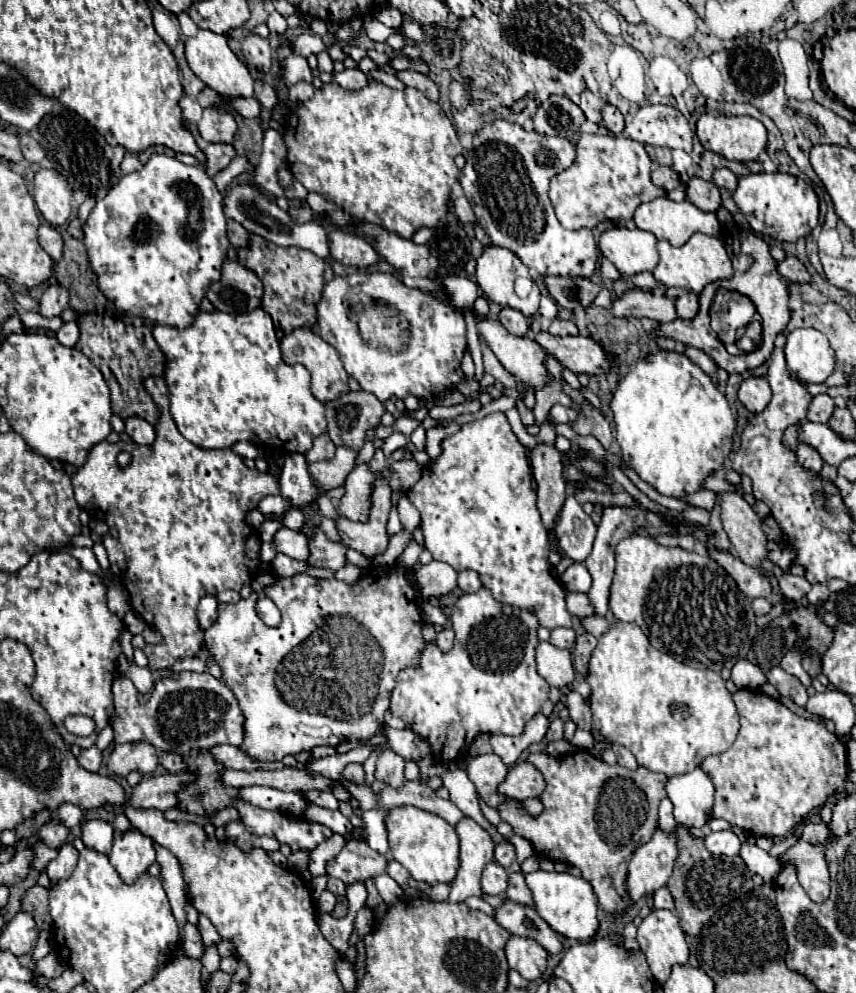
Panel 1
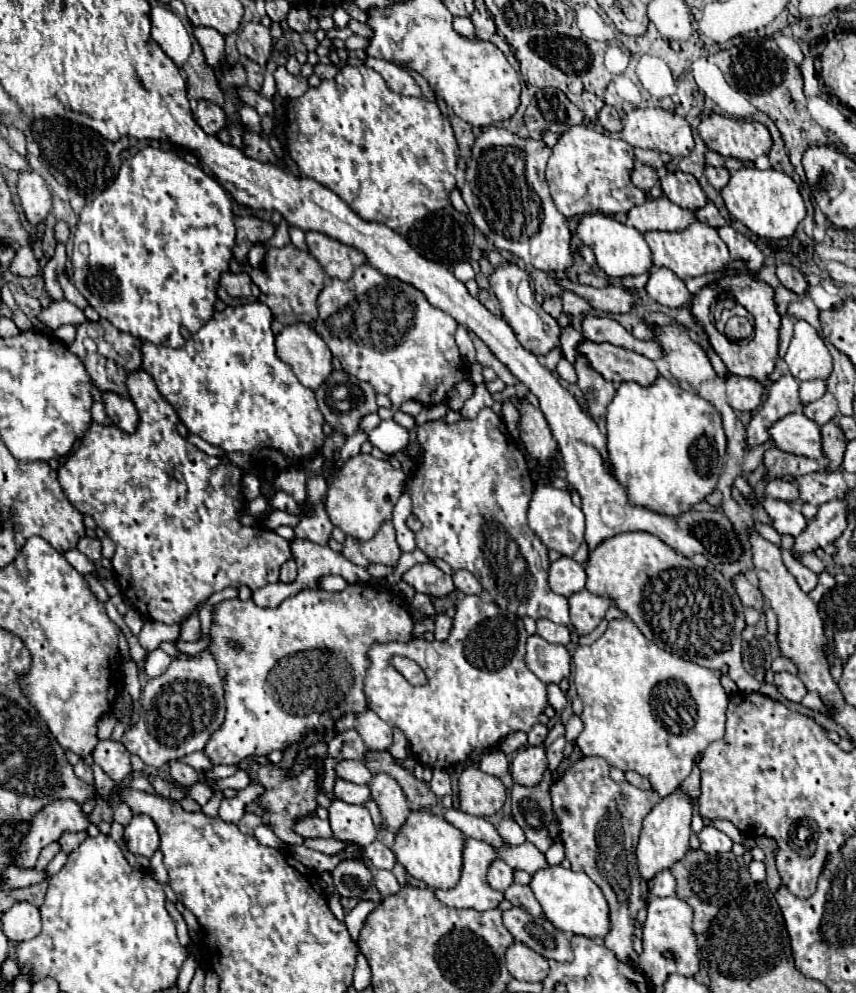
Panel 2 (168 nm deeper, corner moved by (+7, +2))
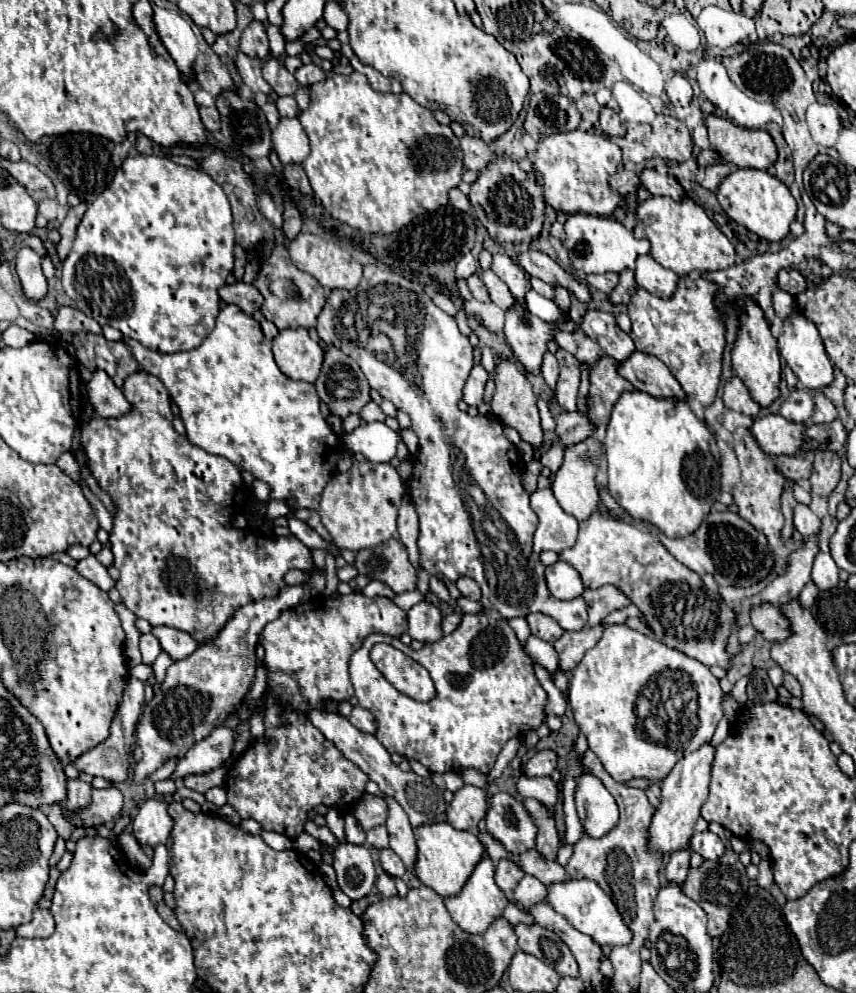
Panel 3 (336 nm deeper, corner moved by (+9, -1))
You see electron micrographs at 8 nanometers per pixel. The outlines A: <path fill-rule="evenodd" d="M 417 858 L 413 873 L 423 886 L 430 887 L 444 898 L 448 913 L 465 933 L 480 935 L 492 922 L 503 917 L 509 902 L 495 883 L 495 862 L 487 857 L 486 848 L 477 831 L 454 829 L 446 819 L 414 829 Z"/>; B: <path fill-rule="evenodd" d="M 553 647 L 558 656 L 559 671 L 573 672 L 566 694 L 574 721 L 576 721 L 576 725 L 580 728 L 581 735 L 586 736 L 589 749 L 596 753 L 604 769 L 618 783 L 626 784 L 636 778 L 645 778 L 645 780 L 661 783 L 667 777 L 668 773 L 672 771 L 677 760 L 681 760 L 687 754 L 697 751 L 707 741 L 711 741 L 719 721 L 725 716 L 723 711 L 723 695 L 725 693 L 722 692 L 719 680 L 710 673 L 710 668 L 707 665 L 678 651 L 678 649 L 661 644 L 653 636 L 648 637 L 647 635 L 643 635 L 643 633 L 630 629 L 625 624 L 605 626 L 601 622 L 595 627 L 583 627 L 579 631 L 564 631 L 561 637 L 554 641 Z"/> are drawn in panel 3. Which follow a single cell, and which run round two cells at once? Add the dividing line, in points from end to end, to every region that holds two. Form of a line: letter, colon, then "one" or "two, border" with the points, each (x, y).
A: two, border (486, 857), (472, 870), (458, 893), (444, 898)
B: two, border (605, 626), (600, 638), (582, 657), (573, 672)

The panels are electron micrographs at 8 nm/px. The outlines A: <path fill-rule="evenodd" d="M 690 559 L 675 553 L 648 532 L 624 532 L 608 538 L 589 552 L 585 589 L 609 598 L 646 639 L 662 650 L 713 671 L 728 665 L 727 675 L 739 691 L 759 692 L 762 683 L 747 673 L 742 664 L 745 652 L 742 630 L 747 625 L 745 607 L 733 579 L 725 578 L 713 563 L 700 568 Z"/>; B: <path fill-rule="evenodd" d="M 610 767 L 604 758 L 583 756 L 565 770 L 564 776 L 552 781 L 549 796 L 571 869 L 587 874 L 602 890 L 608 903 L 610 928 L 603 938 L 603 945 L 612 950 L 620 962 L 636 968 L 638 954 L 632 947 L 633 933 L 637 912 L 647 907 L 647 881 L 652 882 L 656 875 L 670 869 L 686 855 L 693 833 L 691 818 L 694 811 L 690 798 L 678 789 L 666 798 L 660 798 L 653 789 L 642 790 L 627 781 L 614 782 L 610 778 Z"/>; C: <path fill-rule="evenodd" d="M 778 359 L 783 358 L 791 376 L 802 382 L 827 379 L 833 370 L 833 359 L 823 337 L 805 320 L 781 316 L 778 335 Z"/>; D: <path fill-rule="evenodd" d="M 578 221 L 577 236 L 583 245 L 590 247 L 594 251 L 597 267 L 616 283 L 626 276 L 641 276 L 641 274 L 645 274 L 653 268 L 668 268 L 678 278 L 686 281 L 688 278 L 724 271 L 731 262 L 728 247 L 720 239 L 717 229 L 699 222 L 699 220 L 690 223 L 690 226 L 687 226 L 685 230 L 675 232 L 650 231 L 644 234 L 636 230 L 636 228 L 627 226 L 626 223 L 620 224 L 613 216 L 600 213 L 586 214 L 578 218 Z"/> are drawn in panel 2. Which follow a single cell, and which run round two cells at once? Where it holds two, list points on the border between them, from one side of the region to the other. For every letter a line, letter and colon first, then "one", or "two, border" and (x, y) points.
A: one
B: two, border (661, 798), (643, 818), (640, 833), (634, 845), (637, 872), (646, 881)
C: two, border (795, 321), (789, 340), (783, 359)
D: two, border (644, 234), (643, 238), (651, 252), (653, 267)

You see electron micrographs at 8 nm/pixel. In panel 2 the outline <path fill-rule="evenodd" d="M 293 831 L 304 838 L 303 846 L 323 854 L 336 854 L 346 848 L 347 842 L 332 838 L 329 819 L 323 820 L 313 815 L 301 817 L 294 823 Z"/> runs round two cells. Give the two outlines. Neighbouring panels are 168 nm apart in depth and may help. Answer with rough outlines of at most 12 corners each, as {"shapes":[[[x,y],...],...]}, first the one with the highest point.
{"shapes":[[[301,817],[293,831],[302,838],[331,838],[329,819]],[[307,838],[303,846],[323,854],[336,854],[347,842],[335,838]]]}

